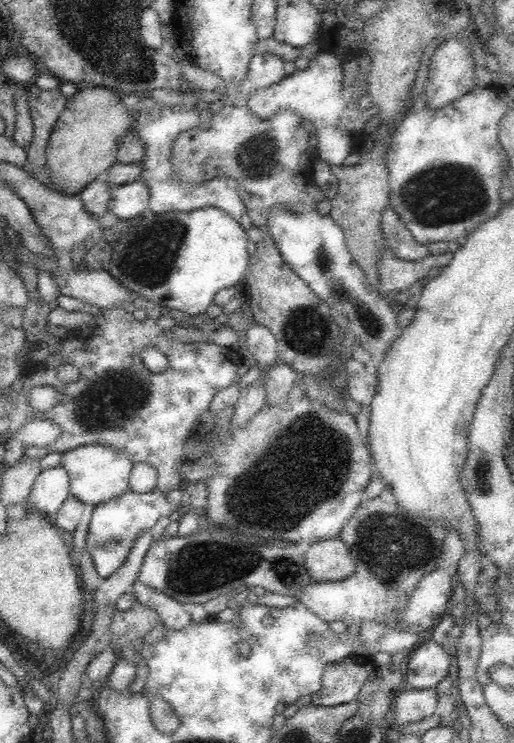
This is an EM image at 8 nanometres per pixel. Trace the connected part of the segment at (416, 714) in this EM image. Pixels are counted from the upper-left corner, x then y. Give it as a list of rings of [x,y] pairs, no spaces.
[[[407,687],[402,691],[394,705],[394,720],[396,725],[406,722],[419,722],[430,718],[436,710],[439,694],[433,688],[430,690],[415,690]]]

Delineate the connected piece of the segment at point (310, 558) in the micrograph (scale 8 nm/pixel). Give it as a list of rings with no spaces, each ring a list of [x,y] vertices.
[[[339,537],[312,543],[303,555],[312,581],[344,580],[355,571],[355,560]]]

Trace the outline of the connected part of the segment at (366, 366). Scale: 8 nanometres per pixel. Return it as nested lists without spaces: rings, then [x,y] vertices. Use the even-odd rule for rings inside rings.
[[[350,358],[346,362],[348,394],[359,405],[369,405],[377,391],[379,361],[360,362]]]

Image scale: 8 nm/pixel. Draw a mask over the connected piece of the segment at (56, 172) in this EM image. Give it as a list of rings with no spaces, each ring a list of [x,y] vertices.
[[[94,86],[92,88],[79,87],[78,91],[67,99],[66,108],[62,111],[61,118],[57,121],[57,124],[52,130],[51,136],[48,139],[46,148],[45,148],[45,157],[46,157],[46,172],[49,176],[49,180],[53,184],[53,188],[58,192],[64,194],[78,194],[88,187],[90,183],[99,180],[103,175],[103,172],[106,172],[111,166],[114,166],[117,162],[120,164],[139,164],[144,156],[144,147],[142,141],[138,139],[135,130],[133,129],[134,119],[131,114],[128,112],[126,106],[123,105],[121,94],[116,94],[114,91],[100,86]]]

